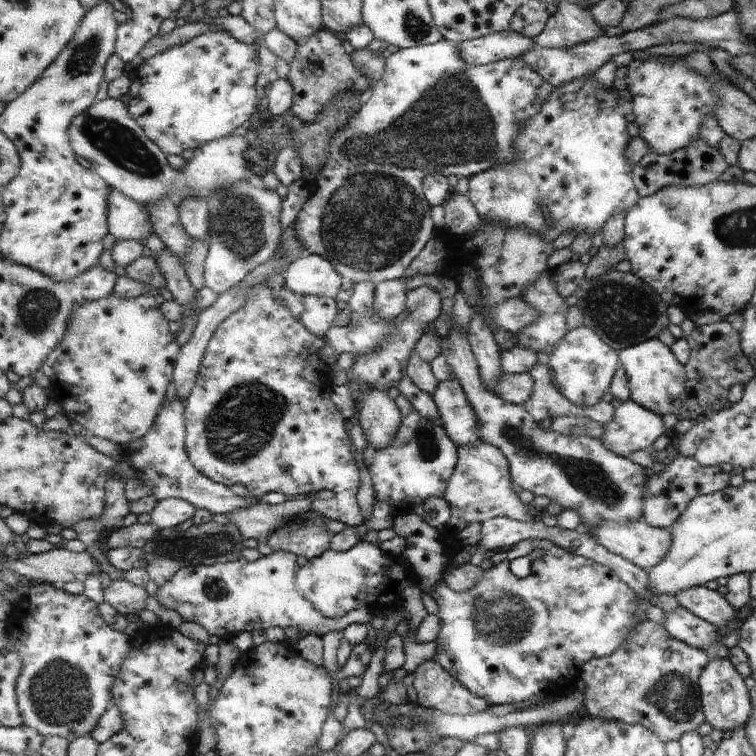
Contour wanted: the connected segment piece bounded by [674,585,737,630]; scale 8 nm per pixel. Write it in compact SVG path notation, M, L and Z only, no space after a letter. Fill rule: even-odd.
M705 585L678 590L674 598L679 606L687 609L693 616L713 625L715 630L730 623L737 614L723 595Z

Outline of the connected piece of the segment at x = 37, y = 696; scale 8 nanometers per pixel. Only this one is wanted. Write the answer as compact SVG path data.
M38 583L28 588L27 596L12 603L7 623L8 644L23 660L23 670L17 678L17 704L23 715L25 727L44 738L62 736L73 740L96 728L98 720L107 712L111 703L115 675L130 653L131 638L114 627L100 614L95 602L84 595L74 595L49 583Z

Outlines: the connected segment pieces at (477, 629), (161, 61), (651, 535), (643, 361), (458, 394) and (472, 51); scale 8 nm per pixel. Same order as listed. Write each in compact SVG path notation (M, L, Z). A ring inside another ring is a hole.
M407 512L407 514L401 514L393 519L393 530L395 530L397 536L402 536L407 542L407 546L404 552L401 554L411 564L413 571L419 576L418 588L423 592L430 594L435 600L438 606L437 616L441 619L442 627L439 638L436 640L436 654L435 659L439 661L455 678L459 679L459 682L463 683L473 694L479 695L484 698L491 706L501 706L501 704L519 704L519 702L527 702L529 698L542 694L548 695L567 695L575 692L575 684L577 684L577 678L581 677L582 672L585 670L585 666L589 661L594 659L603 658L610 655L618 648L619 645L625 642L628 637L630 629L634 626L634 613L638 609L647 609L648 603L642 603L636 599L635 593L631 588L627 587L623 581L621 581L613 571L594 560L582 557L581 555L573 554L571 551L565 550L562 546L555 544L549 539L527 539L518 542L514 547L507 551L506 559L498 565L493 565L489 570L484 571L481 580L468 591L464 593L456 591L451 588L442 576L442 568L448 562L446 556L443 553L443 539L444 536L442 530L438 530L425 522L417 514L413 512ZM533 550L541 550L543 554L532 561L531 573L528 577L517 578L513 572L511 572L511 562L519 556L527 556L531 554Z
M211 29L187 44L168 48L133 70L128 91L121 97L131 116L146 130L147 136L166 154L181 154L201 145L228 137L253 118L262 103L257 96L257 76L264 71L257 56L258 46L233 38L224 29Z
M642 518L625 524L603 521L590 532L609 552L622 556L644 571L666 556L671 542L668 528L651 526Z
M647 339L624 348L618 354L620 366L626 374L629 382L629 400L638 403L639 406L662 417L670 412L671 402L683 392L686 374L684 365L677 362L669 347L659 342L659 339Z
M459 379L439 383L432 396L441 413L444 427L457 446L481 442L478 418Z
M513 30L493 33L457 44L459 54L472 65L488 65L511 57L520 57L537 44Z

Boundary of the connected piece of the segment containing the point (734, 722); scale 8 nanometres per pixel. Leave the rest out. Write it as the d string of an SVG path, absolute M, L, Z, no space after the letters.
M715 657L713 660L708 660L701 669L697 684L701 714L705 721L709 722L713 728L721 730L722 733L744 726L750 715L752 704L749 703L747 688L741 675L726 658Z

